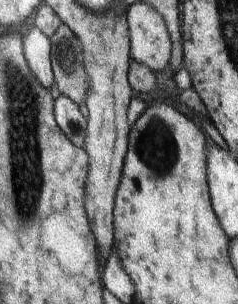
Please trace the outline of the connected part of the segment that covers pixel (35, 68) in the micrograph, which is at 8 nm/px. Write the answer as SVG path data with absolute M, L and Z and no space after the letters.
M32 27L32 31L22 39L22 55L40 87L50 89L54 83L54 73L50 67L50 39Z

